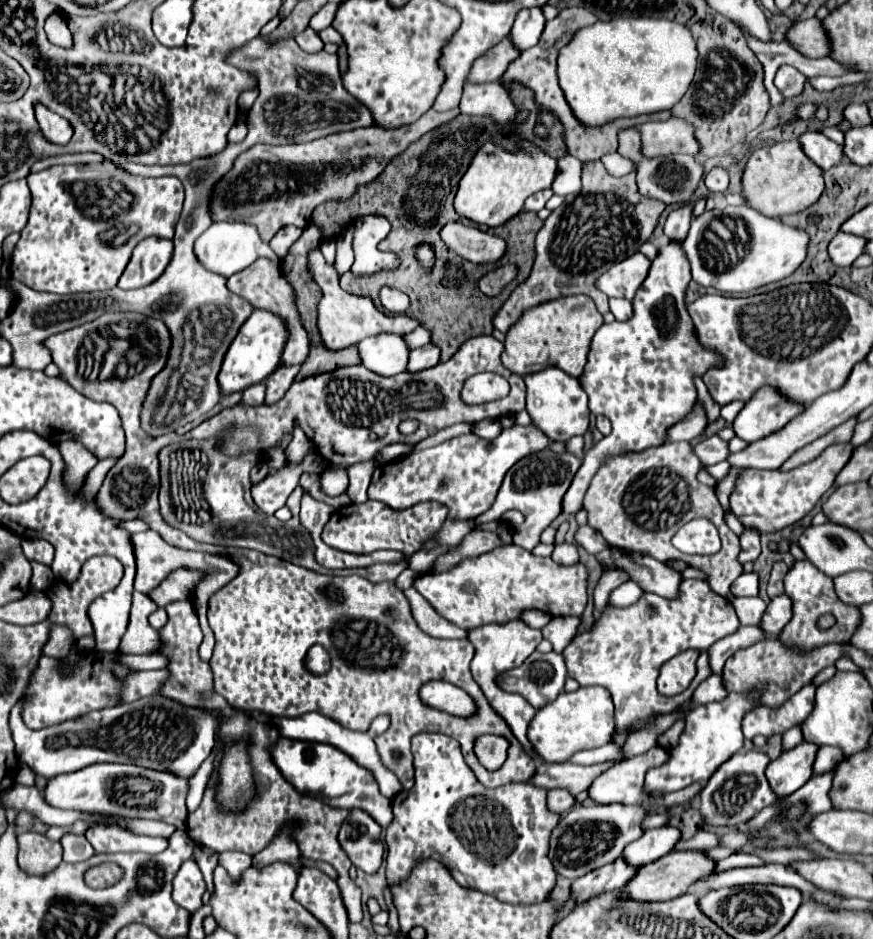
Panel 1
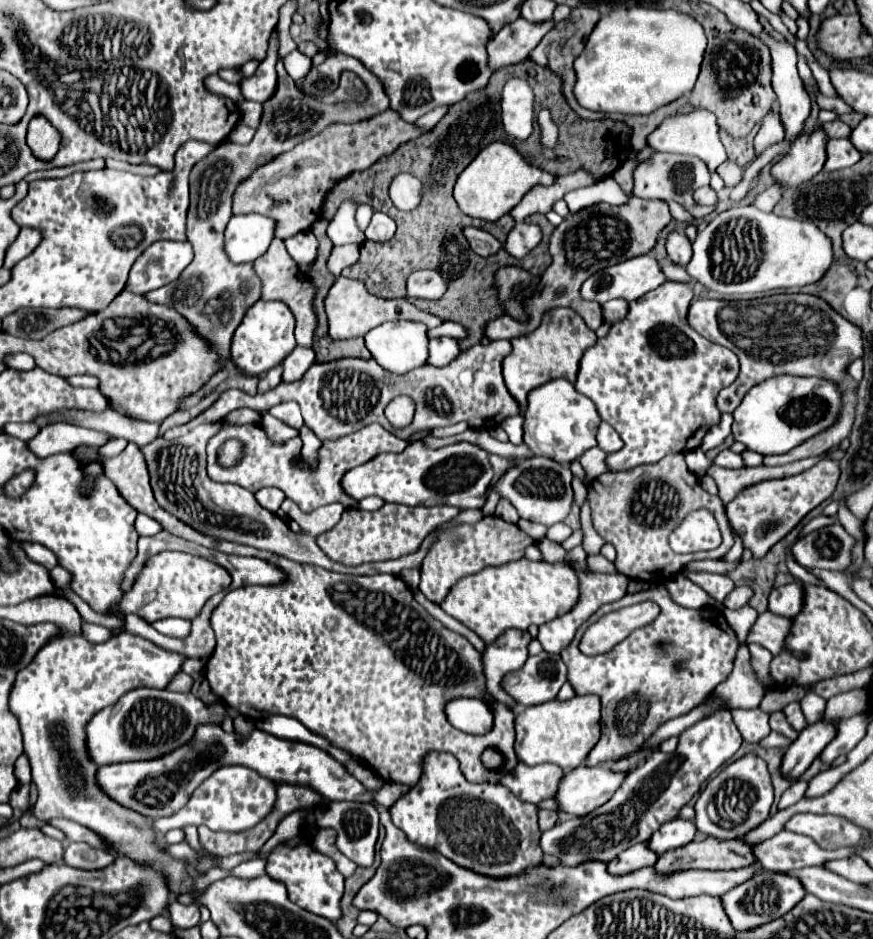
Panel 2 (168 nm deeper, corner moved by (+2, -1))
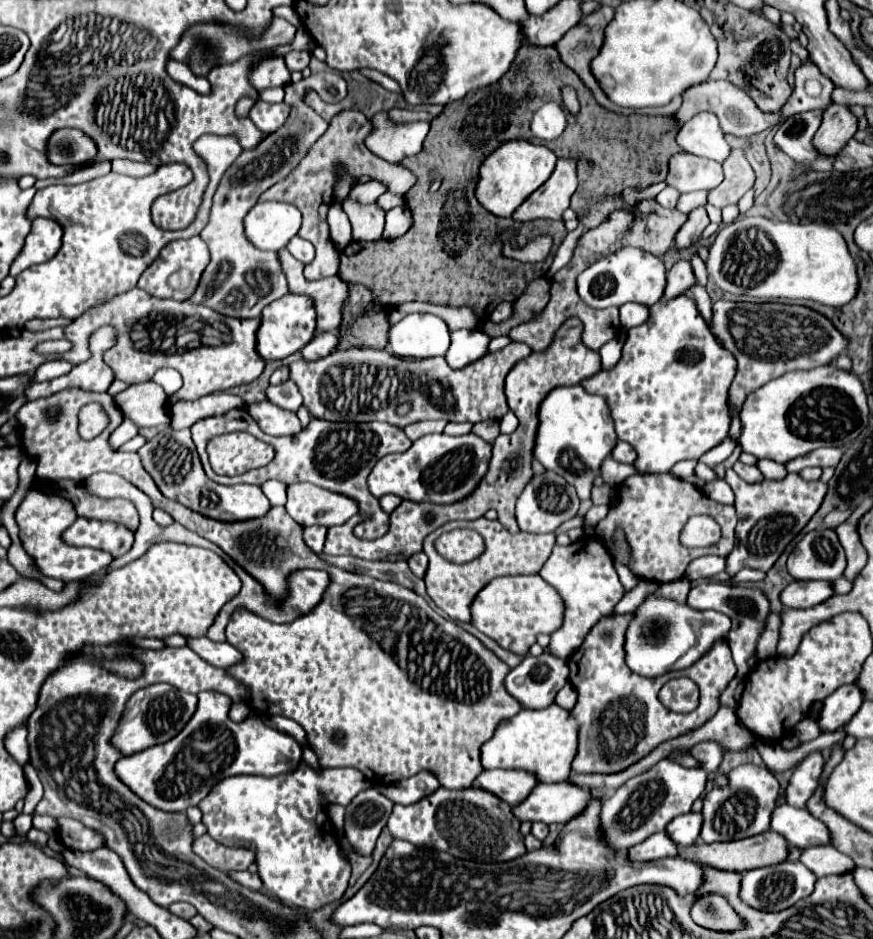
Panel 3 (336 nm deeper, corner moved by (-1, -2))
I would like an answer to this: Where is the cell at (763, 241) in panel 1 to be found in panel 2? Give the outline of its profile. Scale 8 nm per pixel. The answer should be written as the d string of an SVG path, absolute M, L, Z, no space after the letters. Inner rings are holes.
M734 206L716 214L714 220L702 228L692 244L694 256L686 266L686 272L692 280L704 284L708 290L720 294L752 294L766 292L774 288L792 288L818 282L832 262L832 244L812 222L792 220L776 214L766 214L754 206Z

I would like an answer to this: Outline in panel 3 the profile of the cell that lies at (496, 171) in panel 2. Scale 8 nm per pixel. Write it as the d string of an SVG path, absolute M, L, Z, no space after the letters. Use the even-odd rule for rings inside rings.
M523 139L507 141L483 161L475 195L479 203L493 215L511 217L515 209L551 177L555 163L557 163L555 153L545 145L533 145Z

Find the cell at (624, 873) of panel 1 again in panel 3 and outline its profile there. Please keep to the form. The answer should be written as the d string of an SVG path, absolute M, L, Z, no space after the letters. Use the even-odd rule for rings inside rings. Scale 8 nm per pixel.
M667 831L647 837L647 841L629 849L629 859L633 861L653 861L661 857L675 857L679 853L677 845L669 839Z

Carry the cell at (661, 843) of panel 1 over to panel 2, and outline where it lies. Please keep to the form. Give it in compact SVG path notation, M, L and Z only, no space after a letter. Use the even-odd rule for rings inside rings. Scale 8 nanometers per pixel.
M672 820L668 824L662 824L652 838L648 840L648 848L652 848L652 852L662 854L664 850L672 850L672 848L680 848L688 842L692 842L696 838L696 826L690 820Z

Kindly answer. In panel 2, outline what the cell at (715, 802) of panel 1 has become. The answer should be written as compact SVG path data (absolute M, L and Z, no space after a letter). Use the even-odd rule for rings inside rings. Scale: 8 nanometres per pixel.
M746 754L730 764L726 764L714 778L708 780L706 788L700 792L694 810L694 824L698 832L718 838L718 840L734 840L756 828L768 818L770 806L774 800L770 772L766 762L756 754ZM724 836L724 838L722 838ZM732 836L732 838L726 838Z

